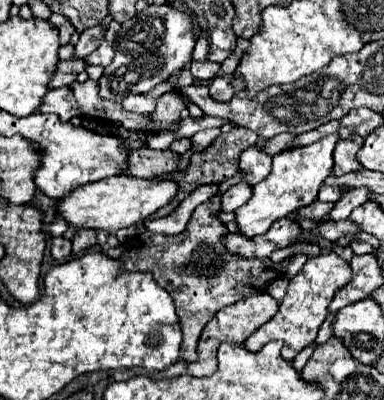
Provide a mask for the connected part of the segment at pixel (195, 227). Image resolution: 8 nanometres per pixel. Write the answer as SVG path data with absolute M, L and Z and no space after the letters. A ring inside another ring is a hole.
M212 196L210 200L206 200L194 210L188 222L188 228L182 234L164 236L164 234L150 234L146 230L144 234L138 234L136 238L122 242L114 250L104 250L108 258L120 260L126 272L148 272L164 290L172 294L176 304L178 324L184 336L182 340L184 362L196 360L196 344L198 344L200 332L220 308L238 302L244 296L244 290L252 294L266 290L270 280L282 276L288 264L288 260L274 264L268 258L246 260L246 258L236 258L232 254L226 254L224 234L228 230L214 216L218 210L220 210L220 196ZM236 294L240 294L240 298Z

